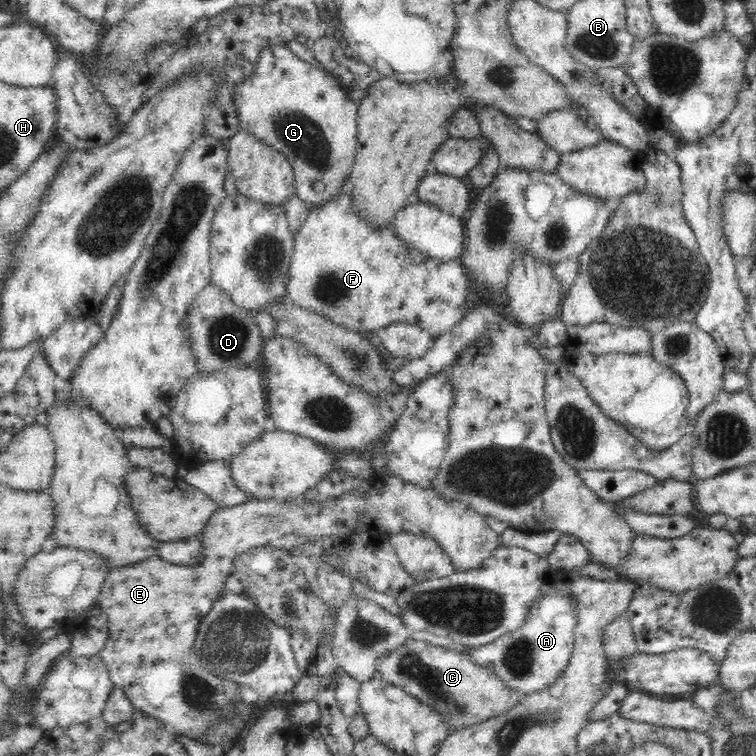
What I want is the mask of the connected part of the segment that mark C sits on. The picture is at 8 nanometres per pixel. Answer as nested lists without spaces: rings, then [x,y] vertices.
[[[408,638],[400,648],[390,652],[389,656],[378,661],[377,675],[386,680],[386,683],[406,691],[420,703],[431,706],[437,714],[448,716],[450,719],[450,733],[470,727],[474,724],[502,716],[508,713],[514,706],[520,704],[520,698],[510,693],[510,688],[502,680],[498,679],[488,667],[482,667],[469,660],[468,652],[452,652],[447,648],[440,648],[433,644],[412,640]]]

